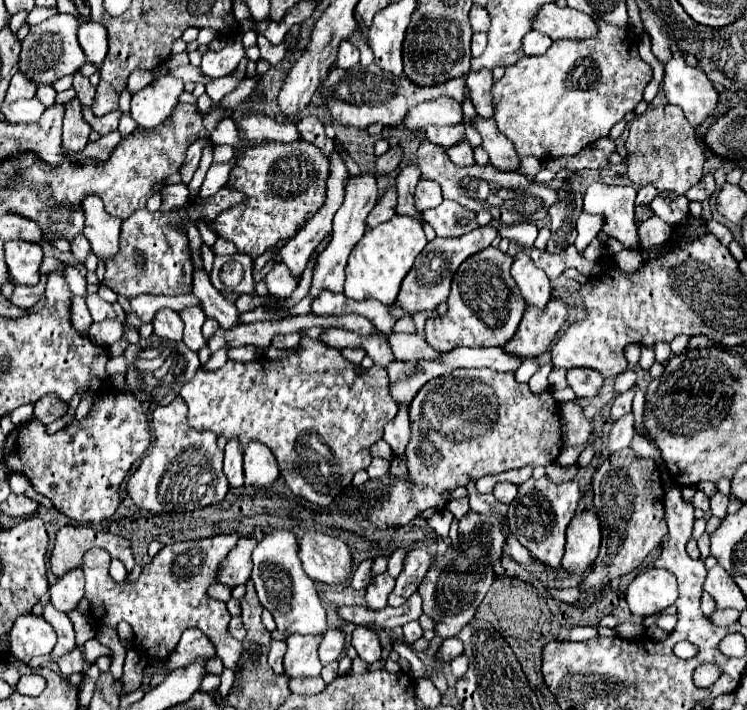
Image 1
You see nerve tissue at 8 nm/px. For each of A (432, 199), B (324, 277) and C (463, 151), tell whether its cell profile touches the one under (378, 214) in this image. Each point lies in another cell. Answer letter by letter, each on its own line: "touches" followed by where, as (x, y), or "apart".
A: apart
B: touches (370, 211)
C: apart

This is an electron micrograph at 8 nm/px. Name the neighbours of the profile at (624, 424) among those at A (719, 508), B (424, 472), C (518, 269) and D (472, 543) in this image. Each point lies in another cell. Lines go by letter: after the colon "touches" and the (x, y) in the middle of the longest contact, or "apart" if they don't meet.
A: apart
B: apart
C: apart
D: apart

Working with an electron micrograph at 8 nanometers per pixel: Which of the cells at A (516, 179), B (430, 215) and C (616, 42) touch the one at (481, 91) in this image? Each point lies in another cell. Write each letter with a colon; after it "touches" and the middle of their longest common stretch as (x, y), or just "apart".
A: apart
B: apart
C: touches (491, 100)

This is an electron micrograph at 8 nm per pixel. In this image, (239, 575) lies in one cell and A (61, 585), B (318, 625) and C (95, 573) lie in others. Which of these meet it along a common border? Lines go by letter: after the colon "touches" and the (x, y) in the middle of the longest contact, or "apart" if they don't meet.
A: apart
B: touches (251, 560)
C: touches (226, 559)

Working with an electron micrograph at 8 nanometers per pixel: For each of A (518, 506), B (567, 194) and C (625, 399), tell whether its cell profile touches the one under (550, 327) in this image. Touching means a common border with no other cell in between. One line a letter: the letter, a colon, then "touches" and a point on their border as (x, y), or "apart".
A: apart
B: apart
C: apart

